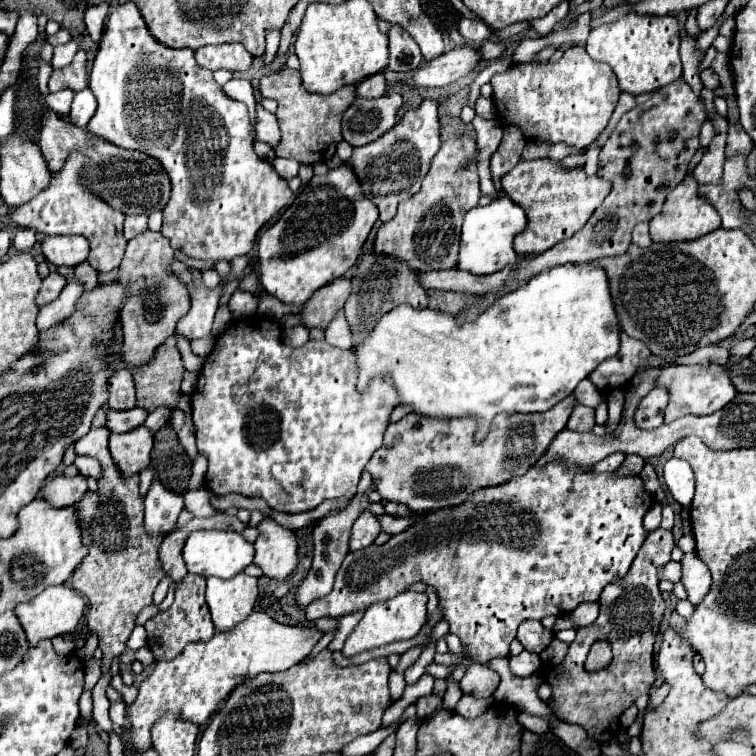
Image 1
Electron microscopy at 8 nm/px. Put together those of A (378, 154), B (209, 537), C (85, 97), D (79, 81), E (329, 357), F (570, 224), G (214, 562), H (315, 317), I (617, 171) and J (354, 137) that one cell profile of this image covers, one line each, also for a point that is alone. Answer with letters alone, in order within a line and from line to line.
A
B G
C
D
E
F
H
I
J

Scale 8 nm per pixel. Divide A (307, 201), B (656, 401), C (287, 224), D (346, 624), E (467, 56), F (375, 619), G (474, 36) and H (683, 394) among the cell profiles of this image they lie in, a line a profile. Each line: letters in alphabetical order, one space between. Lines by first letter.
A C
B
D
E
F
G
H

